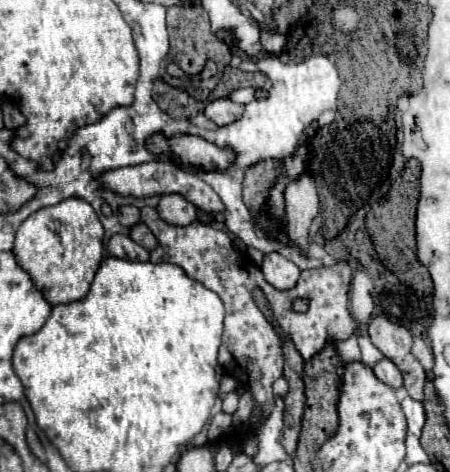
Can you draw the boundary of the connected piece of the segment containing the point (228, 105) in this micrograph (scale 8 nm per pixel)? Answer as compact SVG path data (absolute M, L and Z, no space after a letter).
M229 98L213 100L205 108L205 116L211 118L217 126L227 126L227 124L235 122L243 112L245 112L245 104L237 104Z

